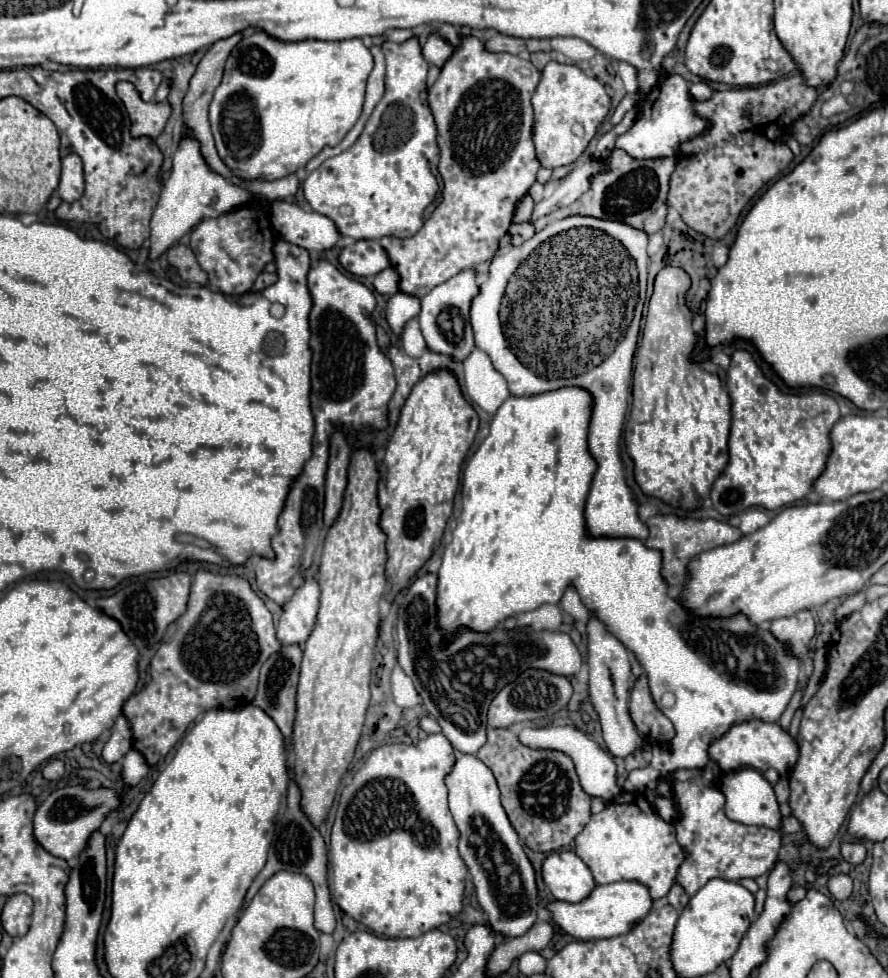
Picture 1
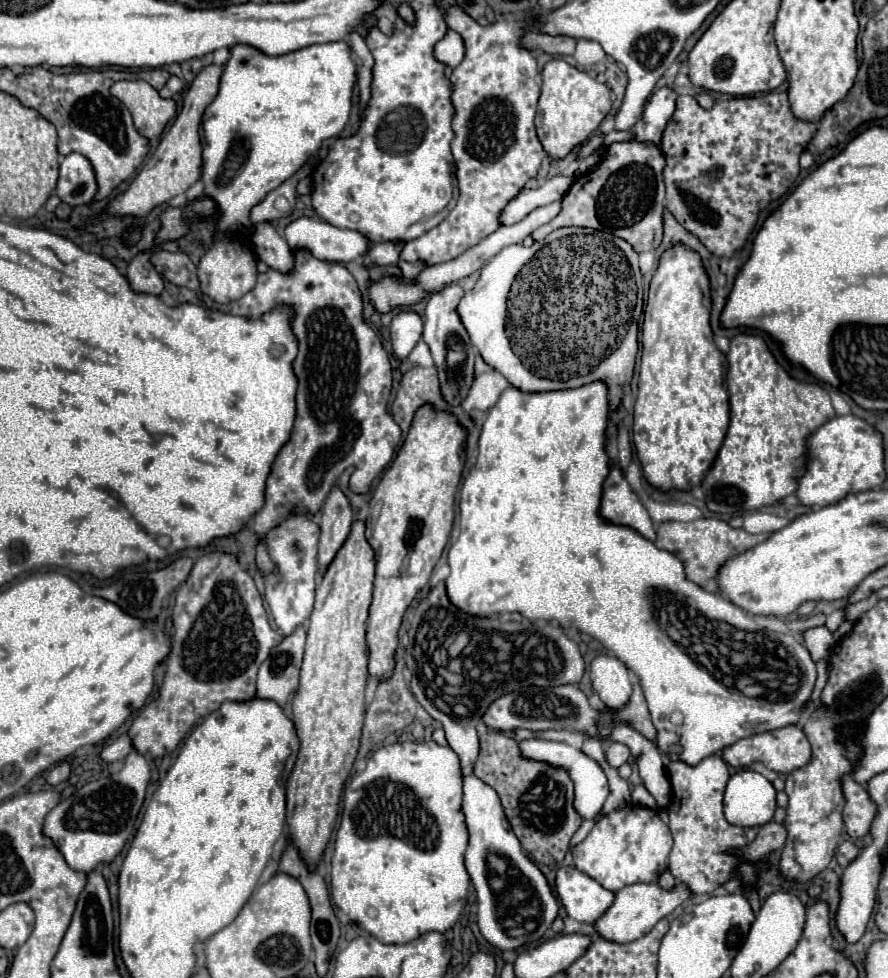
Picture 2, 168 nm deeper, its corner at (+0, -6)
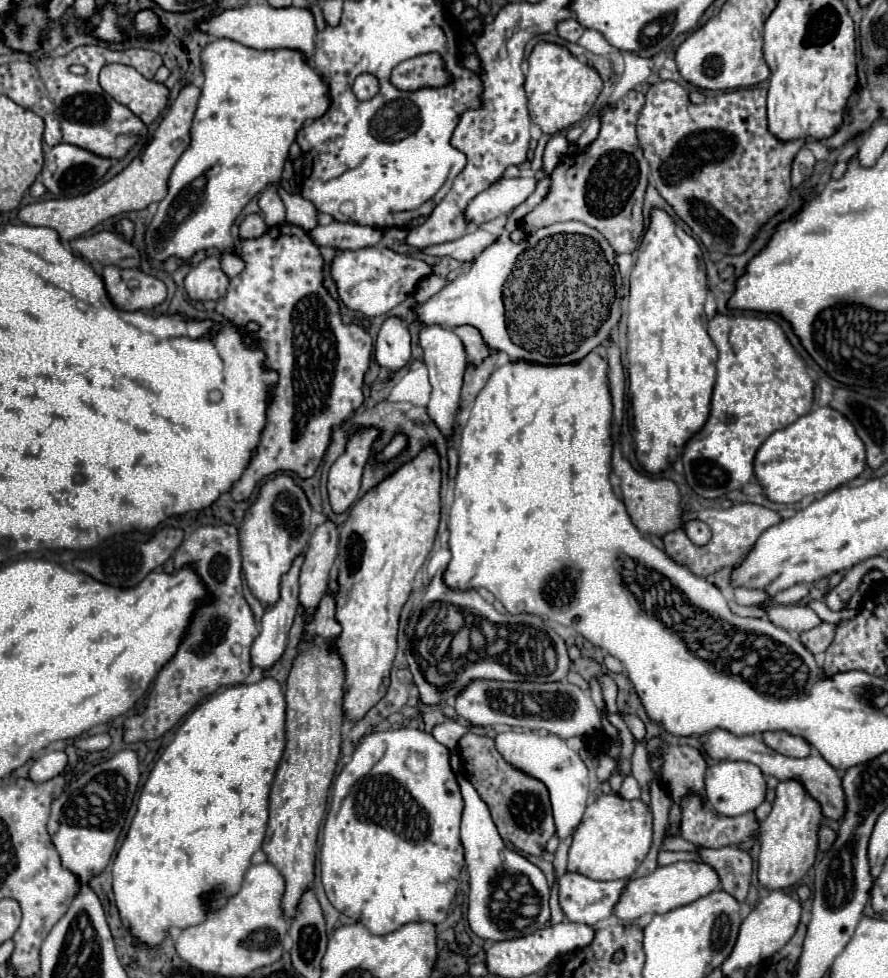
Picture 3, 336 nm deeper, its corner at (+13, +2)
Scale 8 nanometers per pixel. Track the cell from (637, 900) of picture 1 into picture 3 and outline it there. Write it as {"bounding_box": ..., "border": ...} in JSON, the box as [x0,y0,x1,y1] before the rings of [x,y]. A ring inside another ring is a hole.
{"bounding_box":[615,862,721,920],"border":[[[673,862],[669,866],[661,866],[655,872],[651,872],[649,876],[631,880],[619,900],[619,904],[615,906],[615,914],[623,920],[633,920],[639,918],[647,912],[651,914],[665,914],[673,908],[679,908],[683,904],[691,904],[703,896],[707,896],[709,892],[717,890],[721,886],[719,874],[705,862]]]}

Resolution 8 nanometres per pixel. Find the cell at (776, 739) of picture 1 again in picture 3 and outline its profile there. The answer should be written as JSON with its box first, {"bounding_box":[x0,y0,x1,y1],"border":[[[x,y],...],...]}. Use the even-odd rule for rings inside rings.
{"bounding_box":[763,732,811,758],"border":[[[765,732],[763,734],[763,740],[769,748],[773,748],[775,752],[779,754],[785,754],[785,756],[793,756],[793,758],[807,758],[811,748],[809,744],[799,738],[799,736],[791,736],[787,732]]]}

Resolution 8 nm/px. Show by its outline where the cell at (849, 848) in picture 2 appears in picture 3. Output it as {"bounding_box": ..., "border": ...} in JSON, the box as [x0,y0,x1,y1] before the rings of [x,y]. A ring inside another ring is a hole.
{"bounding_box":[819,826,837,850],"border":[[[819,826],[819,848],[821,850],[827,850],[835,842],[835,838],[837,838],[837,834],[831,828]]]}

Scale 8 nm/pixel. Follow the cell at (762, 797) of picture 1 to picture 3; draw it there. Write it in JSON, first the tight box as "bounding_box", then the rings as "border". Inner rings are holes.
{"bounding_box":[705,762,767,816],"border":[[[717,762],[705,772],[705,794],[709,806],[723,816],[739,816],[755,810],[765,800],[767,784],[761,770],[749,762]]]}

